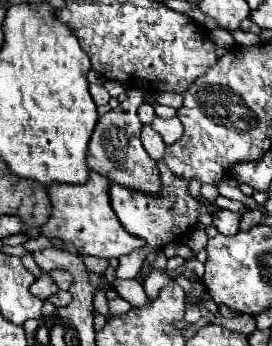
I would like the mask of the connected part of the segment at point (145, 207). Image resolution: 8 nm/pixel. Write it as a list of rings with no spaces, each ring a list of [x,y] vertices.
[[[163,160],[157,162],[159,172],[161,172],[161,192],[159,194],[145,194],[145,192],[137,192],[131,188],[125,188],[117,182],[111,182],[109,186],[109,196],[111,196],[111,206],[117,214],[117,218],[121,220],[123,228],[133,234],[139,236],[147,242],[147,248],[153,250],[161,250],[165,248],[169,242],[179,242],[185,238],[185,234],[189,232],[189,228],[193,228],[199,222],[201,214],[213,214],[219,208],[215,204],[199,204],[191,194],[189,194],[189,184],[185,184],[185,180],[175,178],[167,164]]]

